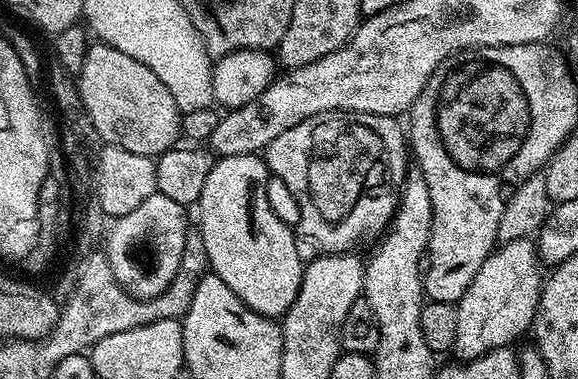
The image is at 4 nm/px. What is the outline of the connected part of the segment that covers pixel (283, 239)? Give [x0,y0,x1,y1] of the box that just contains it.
[198,155,305,318]

